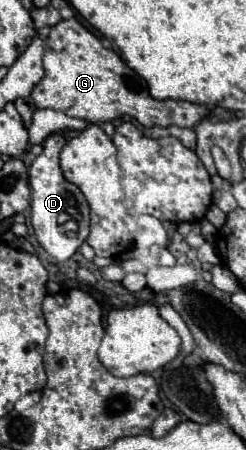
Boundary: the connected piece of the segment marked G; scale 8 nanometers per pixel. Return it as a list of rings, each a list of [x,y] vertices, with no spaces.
[[[62,19],[54,25],[54,45],[44,55],[44,77],[34,85],[28,105],[34,109],[58,109],[70,117],[80,117],[90,123],[114,121],[116,117],[134,117],[140,125],[180,125],[194,127],[208,109],[198,103],[178,101],[178,99],[154,99],[146,91],[142,77],[126,67],[116,51],[102,47],[100,39],[84,29],[76,19]]]

